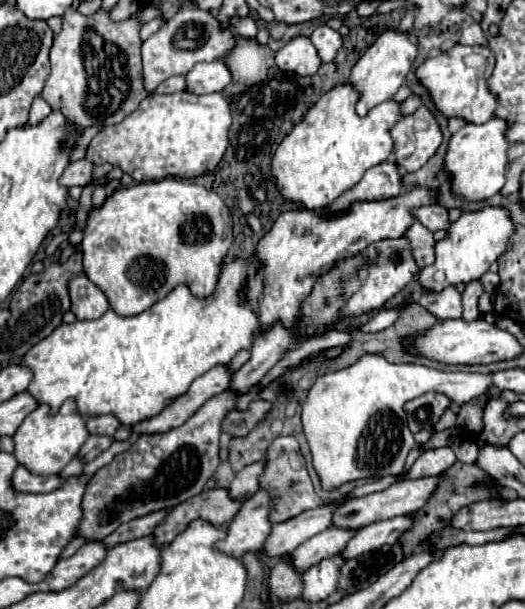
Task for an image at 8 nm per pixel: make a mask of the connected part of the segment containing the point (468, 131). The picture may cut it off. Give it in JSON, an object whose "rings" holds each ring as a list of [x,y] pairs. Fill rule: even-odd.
{"rings":[[[489,119],[481,125],[463,125],[447,145],[447,153],[443,159],[443,169],[449,173],[451,191],[463,201],[485,201],[501,191],[505,183],[505,163],[507,163],[507,147],[509,141],[505,139],[507,121],[503,119]]]}

